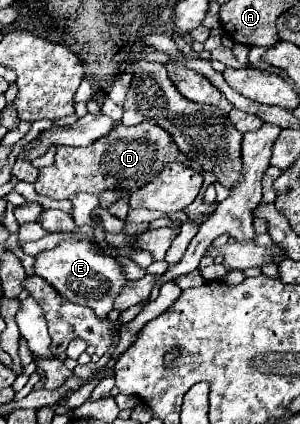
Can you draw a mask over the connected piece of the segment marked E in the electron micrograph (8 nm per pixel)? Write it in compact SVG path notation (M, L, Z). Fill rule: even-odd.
M66 240L52 250L40 252L36 256L34 272L44 280L48 280L48 284L52 284L64 298L68 298L74 304L92 308L100 318L106 318L108 312L114 308L116 294L120 294L126 282L122 266L118 264L116 258L96 250L90 242L76 242L76 240Z

